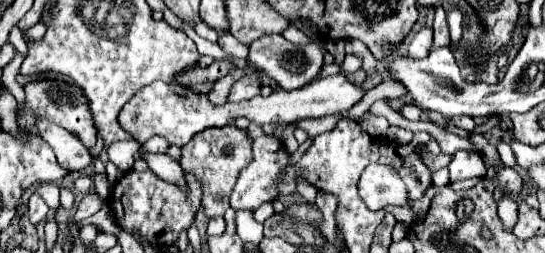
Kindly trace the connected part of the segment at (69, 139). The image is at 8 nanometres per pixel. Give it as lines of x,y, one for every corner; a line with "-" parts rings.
40,119
36,123
36,127
38,127
42,139
54,149
58,163
66,171
82,171
92,163
90,151
82,145
82,141
74,133
70,133
70,131
62,129
60,125
54,125
46,119

